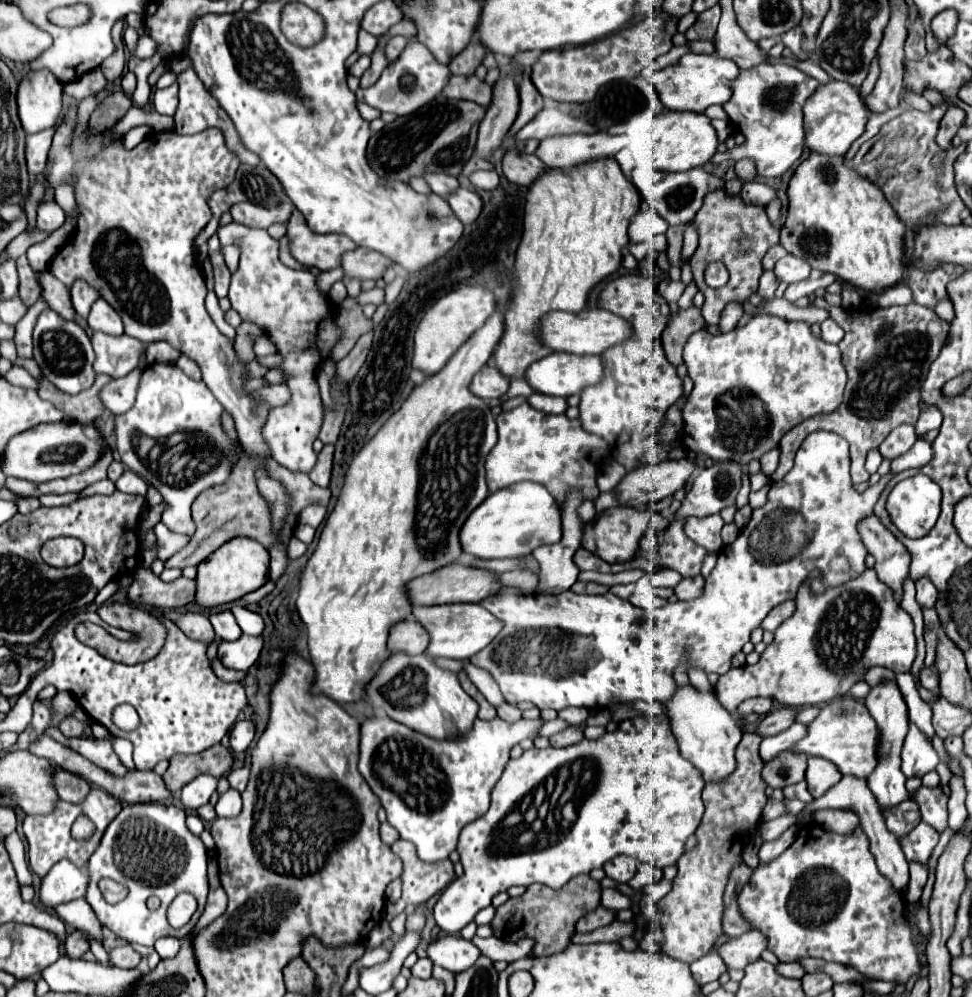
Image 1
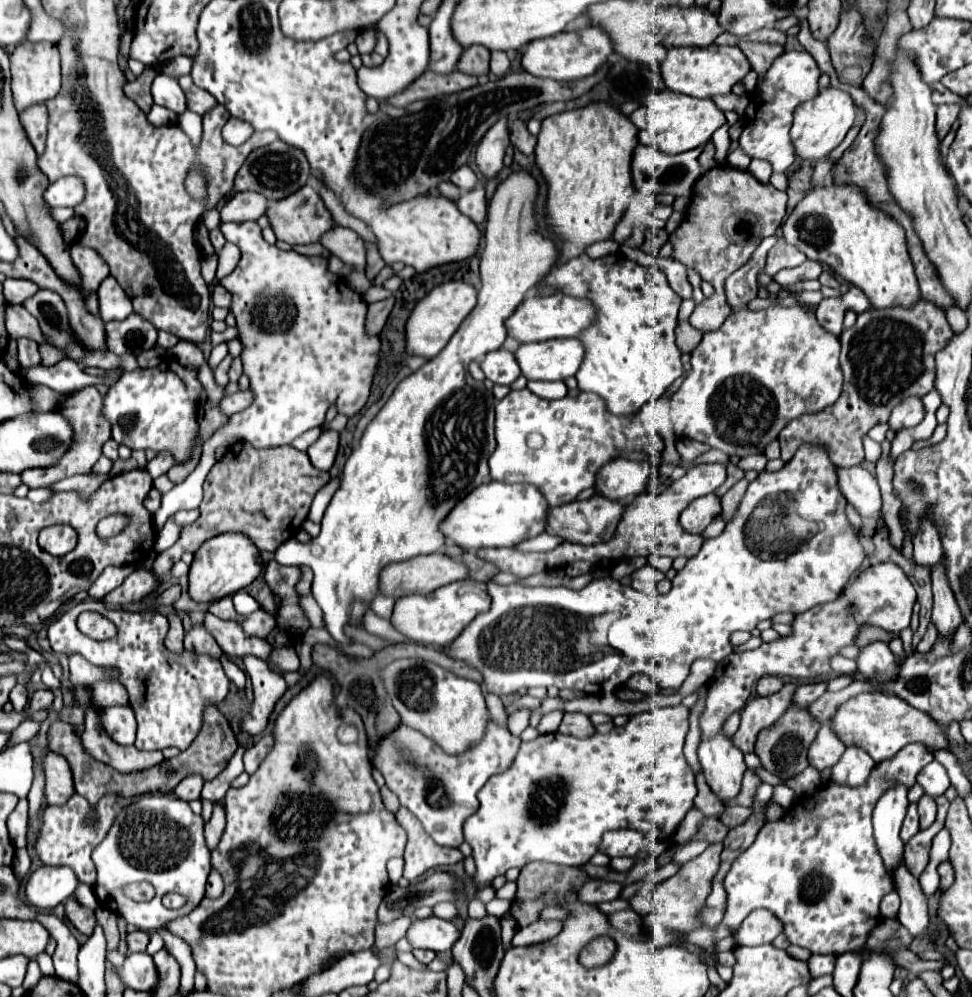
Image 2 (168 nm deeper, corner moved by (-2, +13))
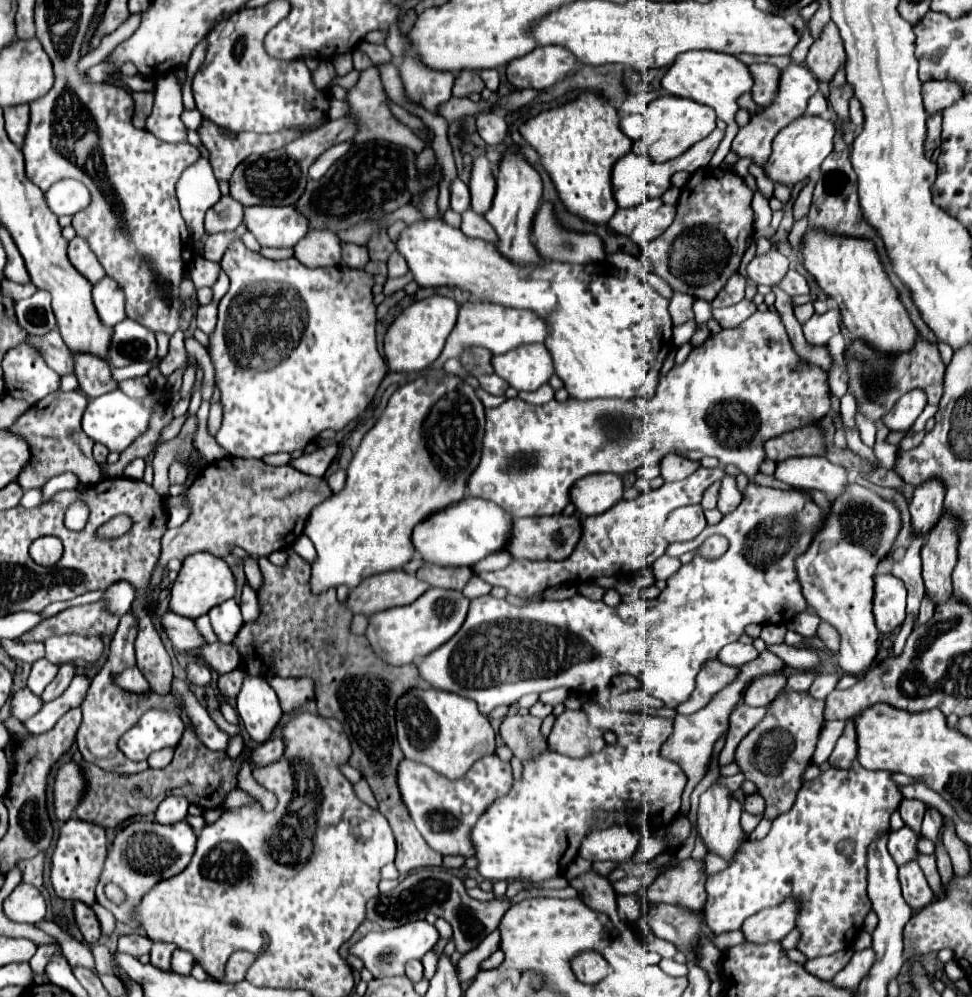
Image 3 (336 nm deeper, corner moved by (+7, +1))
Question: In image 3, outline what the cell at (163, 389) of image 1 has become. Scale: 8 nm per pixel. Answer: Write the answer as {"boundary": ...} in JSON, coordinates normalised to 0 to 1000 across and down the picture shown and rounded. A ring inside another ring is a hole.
{"boundary":[[[159,389],[149,401],[137,401],[133,397],[129,397],[124,391],[116,391],[110,393],[102,399],[92,401],[87,415],[85,415],[85,431],[92,439],[96,439],[98,443],[108,445],[114,453],[127,453],[143,435],[147,435],[153,427],[153,415],[157,411],[157,407],[166,401],[168,397],[168,389]]]}

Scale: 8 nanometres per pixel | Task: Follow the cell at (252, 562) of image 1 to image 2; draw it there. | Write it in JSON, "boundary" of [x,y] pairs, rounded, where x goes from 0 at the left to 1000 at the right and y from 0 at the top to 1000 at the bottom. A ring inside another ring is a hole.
{"boundary":[[[228,536],[224,540],[212,542],[204,554],[200,556],[200,564],[195,566],[195,588],[193,594],[202,604],[220,604],[230,598],[239,598],[251,588],[259,586],[267,574],[270,574],[270,564],[265,564],[265,550],[253,536]]]}

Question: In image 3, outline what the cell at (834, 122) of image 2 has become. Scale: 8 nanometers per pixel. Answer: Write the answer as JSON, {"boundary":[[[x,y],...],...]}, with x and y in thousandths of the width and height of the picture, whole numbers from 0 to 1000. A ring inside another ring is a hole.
{"boundary":[[[824,116],[810,128],[806,128],[795,138],[795,150],[789,158],[785,171],[797,185],[810,185],[816,187],[820,183],[826,183],[832,179],[836,171],[845,166],[845,162],[855,154],[857,150],[857,136],[859,128],[853,120],[847,120],[843,116]]]}

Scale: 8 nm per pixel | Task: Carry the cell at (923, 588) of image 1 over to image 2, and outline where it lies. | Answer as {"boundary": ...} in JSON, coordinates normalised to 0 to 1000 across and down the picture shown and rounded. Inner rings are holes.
{"boundary":[[[951,522],[944,528],[944,536],[940,540],[940,564],[955,572],[961,572],[969,564],[969,546],[963,528],[957,522]]]}

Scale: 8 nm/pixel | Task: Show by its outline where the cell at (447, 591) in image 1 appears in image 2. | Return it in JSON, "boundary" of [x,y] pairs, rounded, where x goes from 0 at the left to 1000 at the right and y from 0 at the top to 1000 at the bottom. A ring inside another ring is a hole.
{"boundary":[[[447,554],[442,558],[430,558],[430,560],[418,562],[418,564],[397,568],[391,576],[391,590],[393,590],[393,596],[397,596],[397,598],[414,600],[420,596],[442,596],[459,586],[479,582],[479,580],[481,580],[481,570],[477,568],[477,564],[467,562],[467,560],[459,558],[457,554]]]}

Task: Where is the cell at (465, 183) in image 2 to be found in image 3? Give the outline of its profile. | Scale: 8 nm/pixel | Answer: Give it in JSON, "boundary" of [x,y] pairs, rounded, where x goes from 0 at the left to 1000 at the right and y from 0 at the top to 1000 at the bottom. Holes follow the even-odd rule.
{"boundary":[[[472,179],[464,187],[464,211],[476,215],[483,209],[483,189]]]}

